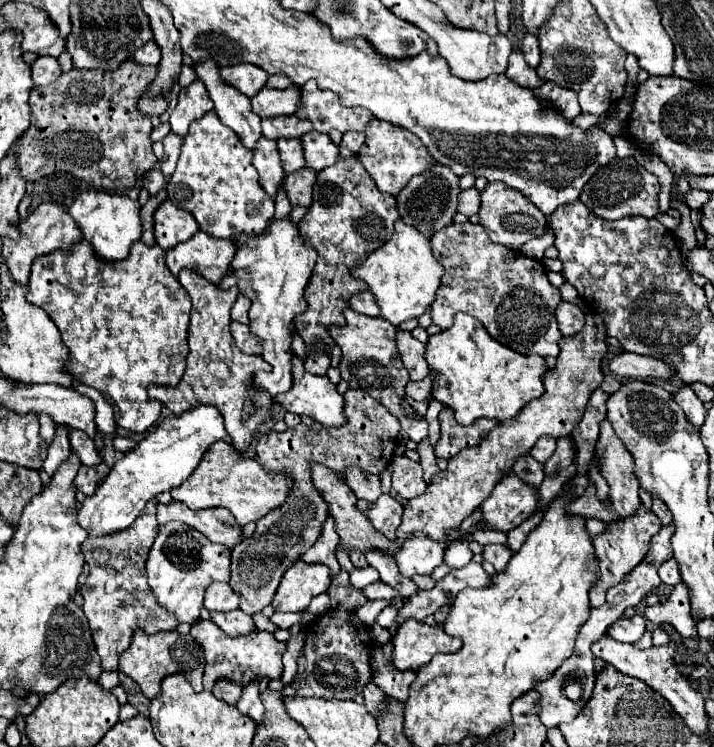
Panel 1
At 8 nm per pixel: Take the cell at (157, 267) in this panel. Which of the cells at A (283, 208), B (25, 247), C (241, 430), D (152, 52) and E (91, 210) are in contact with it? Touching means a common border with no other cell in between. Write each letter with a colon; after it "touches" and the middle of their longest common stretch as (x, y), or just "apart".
A: apart
B: touches (47, 254)
C: touches (187, 345)
D: apart
E: touches (105, 260)

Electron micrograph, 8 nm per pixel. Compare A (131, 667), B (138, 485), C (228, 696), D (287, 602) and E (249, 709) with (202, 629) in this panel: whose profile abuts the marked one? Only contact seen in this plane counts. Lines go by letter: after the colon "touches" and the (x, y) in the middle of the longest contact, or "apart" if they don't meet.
A: touches (203, 658)
B: apart
C: touches (227, 681)
D: apart
E: touches (250, 683)

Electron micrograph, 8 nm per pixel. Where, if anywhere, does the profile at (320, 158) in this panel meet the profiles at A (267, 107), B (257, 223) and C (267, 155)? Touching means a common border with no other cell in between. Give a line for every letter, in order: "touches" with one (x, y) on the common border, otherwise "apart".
A: apart
B: apart
C: apart

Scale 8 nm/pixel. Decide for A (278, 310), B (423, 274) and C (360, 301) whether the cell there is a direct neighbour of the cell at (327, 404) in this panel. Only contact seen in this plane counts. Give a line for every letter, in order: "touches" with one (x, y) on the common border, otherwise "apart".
A: touches (291, 377)
B: apart
C: apart

